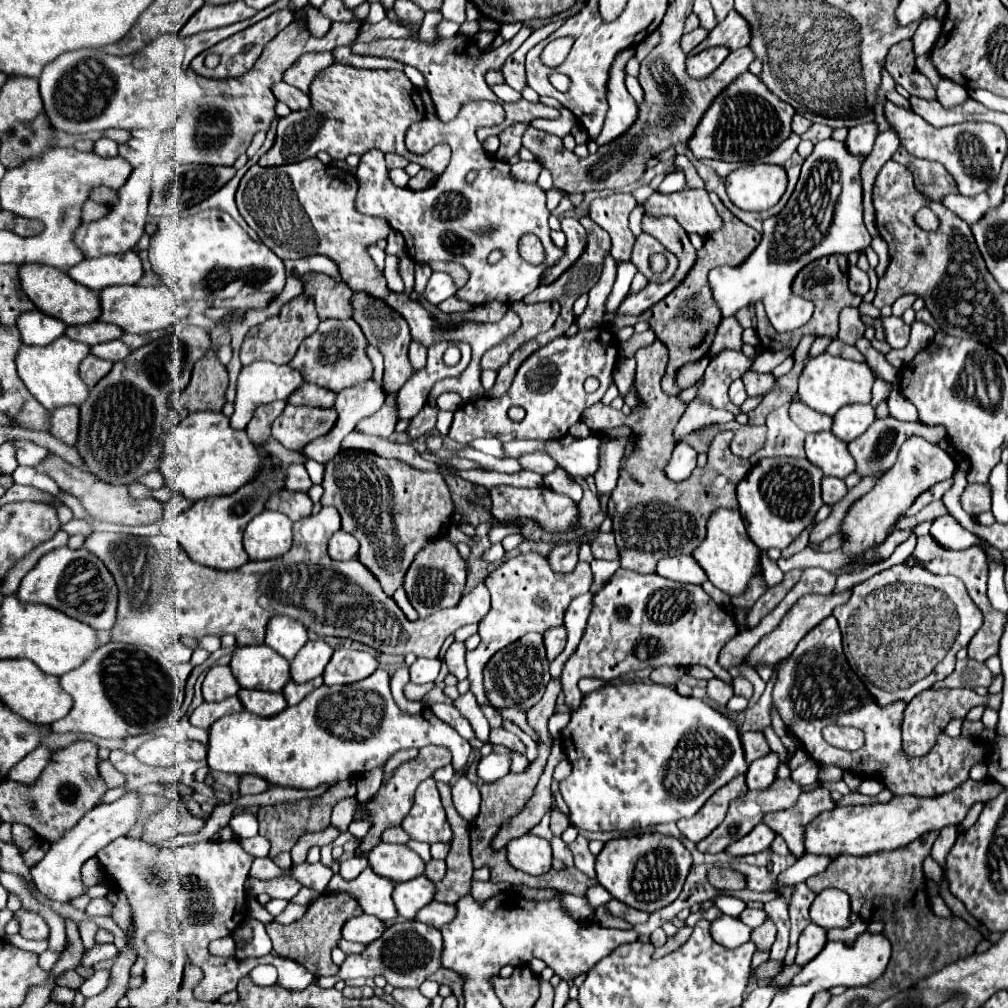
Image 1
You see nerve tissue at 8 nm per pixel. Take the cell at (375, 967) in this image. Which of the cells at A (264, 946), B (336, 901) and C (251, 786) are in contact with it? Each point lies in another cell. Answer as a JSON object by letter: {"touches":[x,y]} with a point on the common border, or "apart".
{"A":"apart","B":{"touches":[329,976]},"C":"apart"}

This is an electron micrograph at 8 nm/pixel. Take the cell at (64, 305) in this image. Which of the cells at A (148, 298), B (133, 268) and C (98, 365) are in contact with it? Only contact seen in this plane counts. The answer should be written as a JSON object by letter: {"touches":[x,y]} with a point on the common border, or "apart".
{"A":{"touches":[100,305]},"B":{"touches":[80,284]},"C":"apart"}

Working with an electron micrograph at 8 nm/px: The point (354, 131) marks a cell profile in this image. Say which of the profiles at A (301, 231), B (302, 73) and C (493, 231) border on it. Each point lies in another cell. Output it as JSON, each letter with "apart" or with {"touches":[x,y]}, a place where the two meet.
{"A":{"touches":[285,164]},"B":{"touches":[316,74]},"C":{"touches":[428,151]}}

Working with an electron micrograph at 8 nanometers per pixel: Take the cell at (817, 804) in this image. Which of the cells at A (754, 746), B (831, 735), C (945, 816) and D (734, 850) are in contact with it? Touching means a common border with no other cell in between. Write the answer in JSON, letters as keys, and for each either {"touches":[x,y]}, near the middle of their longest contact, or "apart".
{"A":"apart","B":"apart","C":{"touches":[809,823]},"D":{"touches":[768,827]}}

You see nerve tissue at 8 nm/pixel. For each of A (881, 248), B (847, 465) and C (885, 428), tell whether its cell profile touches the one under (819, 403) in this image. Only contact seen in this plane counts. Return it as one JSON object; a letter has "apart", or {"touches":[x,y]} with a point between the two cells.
{"A":"apart","B":"apart","C":"apart"}

